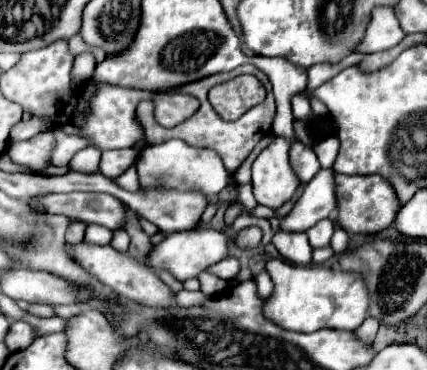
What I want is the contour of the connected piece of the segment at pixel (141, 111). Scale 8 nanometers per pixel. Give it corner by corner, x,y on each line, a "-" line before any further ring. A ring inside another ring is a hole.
243,64
243,66
239,66
239,68
231,70
231,72
213,74
213,76
203,78
201,82
185,84
185,86
177,88
177,92
185,92
185,94
197,96
197,100
201,102
201,106
199,106
199,110
197,110
191,118
183,120
179,126
173,126
173,128
163,128
163,126
157,124
157,120
153,118
153,102
141,102
141,104
139,104
139,108
137,108
137,118
141,120
141,124
143,124
143,128
145,128
145,138
150,145
160,144
171,140
171,138
179,138
179,140
183,140
183,142
187,142
187,144
191,144
191,146
203,146
203,148
217,150
217,154
221,156
223,164
227,166
229,176
233,178
235,172
237,172
237,168
241,166
241,162
243,162
243,160
249,156
249,152
255,148
255,144
257,144
263,136
271,134
271,124
273,124
273,118
275,118
275,112
277,112
277,108
275,108
275,98
273,98
273,90
271,90
271,82
269,82
267,74
263,74
257,66
-
239,74
255,74
255,76
263,82
263,86
267,88
267,98
265,98
259,106
247,110
239,120
235,120
235,122
225,122
225,120
221,120
221,118
217,116
217,112
211,108
211,104
209,104
209,100
207,100
207,92
209,92
211,86
221,84
221,82
227,82
227,80
239,76

